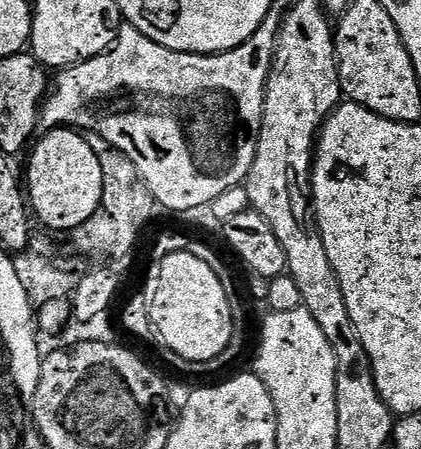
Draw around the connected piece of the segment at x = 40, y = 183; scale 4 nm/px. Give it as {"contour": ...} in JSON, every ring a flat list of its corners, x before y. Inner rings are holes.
{"contour":[[64,127,47,131,45,135,33,145,34,153,30,156,28,204,37,223,39,220,44,227,51,228,46,230,69,234,101,207,104,178,98,156,81,131]]}

